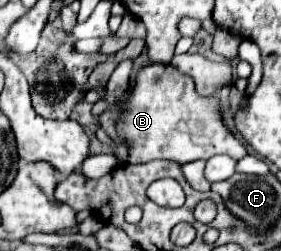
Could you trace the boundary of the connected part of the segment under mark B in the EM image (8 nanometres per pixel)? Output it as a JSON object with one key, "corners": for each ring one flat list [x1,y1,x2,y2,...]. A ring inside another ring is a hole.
{"corners":[[150,64,144,66,126,92,126,98,120,102,120,114,116,118,116,130,120,140,128,146,128,164,146,164,158,158,174,160,180,164,192,160,208,160,216,154,228,154,234,160,240,160,248,154,246,146,226,128,222,120,222,106,216,96,198,96,190,76,176,70,172,64]]}

